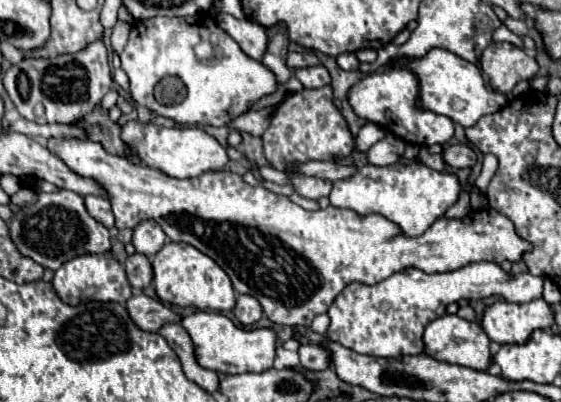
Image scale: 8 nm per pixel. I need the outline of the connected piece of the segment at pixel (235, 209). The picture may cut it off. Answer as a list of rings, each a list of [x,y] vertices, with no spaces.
[[[51,137],[47,141],[47,147],[51,153],[61,157],[71,171],[83,177],[93,177],[103,185],[113,205],[117,229],[125,229],[125,227],[133,229],[145,219],[155,219],[171,241],[189,243],[199,251],[203,251],[205,255],[209,255],[229,275],[233,287],[239,293],[253,295],[261,303],[265,315],[273,323],[281,323],[281,325],[309,327],[315,315],[327,313],[335,297],[349,283],[375,285],[391,277],[393,273],[409,267],[421,269],[425,273],[443,273],[479,261],[501,263],[507,259],[513,263],[513,261],[521,261],[521,255],[525,251],[531,251],[531,243],[527,243],[515,233],[513,223],[491,207],[481,211],[471,211],[461,219],[441,217],[423,235],[405,237],[401,229],[389,219],[385,219],[383,215],[375,215],[375,213],[359,215],[351,209],[331,207],[331,205],[327,209],[307,211],[297,203],[293,203],[289,197],[277,195],[261,185],[255,187],[247,185],[239,175],[229,171],[211,171],[193,179],[175,179],[163,175],[163,171],[159,169],[147,167],[143,163],[131,163],[125,157],[111,155],[95,141]]]

